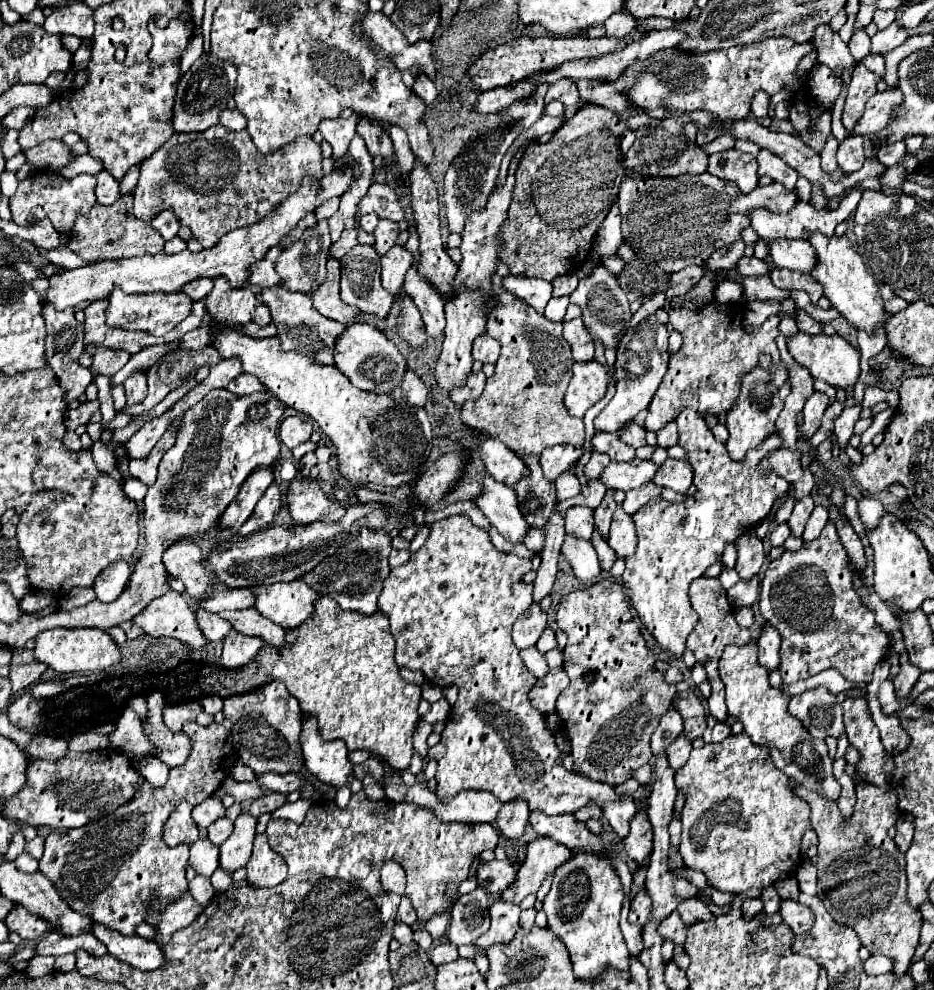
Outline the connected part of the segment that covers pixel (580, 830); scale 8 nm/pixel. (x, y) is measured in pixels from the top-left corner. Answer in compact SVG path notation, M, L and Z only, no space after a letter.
M530 812L530 824L540 836L552 838L572 852L600 852L600 838L570 814L546 816Z

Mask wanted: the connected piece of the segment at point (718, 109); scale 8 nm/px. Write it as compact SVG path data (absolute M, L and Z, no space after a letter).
M770 38L752 46L712 50L700 56L680 54L676 48L668 48L632 64L616 82L612 82L612 88L616 92L624 92L624 86L632 86L632 74L640 70L640 74L636 74L636 82L640 82L640 86L632 90L632 98L636 98L640 108L672 108L672 112L704 110L720 120L742 120L750 112L750 100L756 90L766 90L774 96L780 90L792 88L796 98L804 96L806 78L798 80L794 70L800 58L810 50L810 44L798 44L790 38Z

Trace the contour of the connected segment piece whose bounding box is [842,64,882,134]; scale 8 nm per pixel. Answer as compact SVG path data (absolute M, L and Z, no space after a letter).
M862 64L856 66L856 72L852 74L852 82L850 82L844 114L842 114L842 124L844 124L848 134L854 134L854 126L862 118L866 102L876 94L876 84L880 80L882 80L882 76L874 74L866 66L862 66Z

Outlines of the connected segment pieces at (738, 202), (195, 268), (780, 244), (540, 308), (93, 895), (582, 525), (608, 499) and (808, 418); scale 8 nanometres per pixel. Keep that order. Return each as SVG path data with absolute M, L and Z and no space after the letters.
M708 172L680 178L638 178L626 174L618 194L624 240L634 248L638 258L652 262L670 274L680 272L690 264L706 264L714 250L740 240L742 230L750 226L750 208L764 206L774 212L790 212L798 200L794 190L788 190L778 182L742 194L738 186L722 182Z
M344 154L340 160L340 166L332 166L328 176L304 178L300 190L296 194L290 194L284 202L280 202L276 210L268 214L268 218L262 218L260 222L252 226L232 230L230 234L222 236L220 242L212 248L200 250L196 254L190 250L184 250L174 256L160 252L160 254L144 254L144 256L132 256L132 258L120 258L120 260L102 260L96 264L88 264L84 268L64 270L50 278L52 286L48 288L48 300L56 306L56 310L64 310L68 306L78 306L82 302L92 304L96 300L108 298L108 294L114 288L122 288L126 294L178 292L186 282L192 282L204 276L214 278L216 274L226 276L232 282L232 286L244 288L248 286L248 268L254 262L262 260L270 248L278 246L282 238L288 236L290 230L294 230L308 212L314 212L328 198L342 196L350 188L352 180L354 180L354 158L350 154Z
M770 240L768 248L776 268L808 272L810 266L816 264L816 254L804 240Z
M506 276L504 288L516 298L534 306L538 314L544 312L548 300L552 298L552 284L544 280L528 280L524 276Z
M228 718L222 724L210 726L200 726L196 722L184 724L182 732L188 734L192 742L190 756L182 766L170 768L170 778L162 788L144 782L136 790L136 796L120 806L116 814L108 814L82 828L60 830L46 836L40 872L54 884L68 906L74 906L76 912L94 922L130 936L134 928L144 922L146 906L158 888L162 900L178 898L188 890L188 846L166 846L162 842L162 830L176 804L182 800L202 802L210 798L230 774L238 758L232 742L232 724L234 722Z
M586 506L570 508L566 514L566 530L584 540L590 540L594 532L594 510Z
M608 490L606 496L604 496L604 500L600 502L600 506L596 508L596 528L598 528L598 532L600 532L600 536L604 540L608 540L610 520L612 520L612 514L616 510L616 502L614 502L612 494L614 494L614 490Z
M814 392L806 400L806 404L804 404L804 432L808 436L812 436L818 430L820 418L824 416L828 404L830 404L830 398L826 394L822 394L822 392Z

